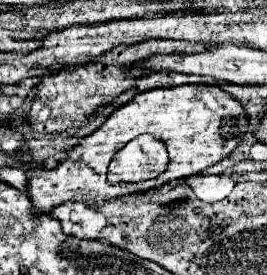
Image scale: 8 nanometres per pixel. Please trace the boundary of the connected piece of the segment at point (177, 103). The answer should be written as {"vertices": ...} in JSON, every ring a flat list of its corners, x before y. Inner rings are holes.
{"vertices":[[185,84,173,88,153,88,139,92,131,102,119,106,93,134,79,140,77,146,67,150,67,158,57,162,55,168,45,168,27,180,27,196,37,214,49,214,53,208,65,202,83,202,99,206,107,200,115,200,125,194,145,192,149,188,163,186,173,180,185,180,207,166,223,160,233,152,247,132,247,114,237,100,225,94,219,86],[141,134,157,136,167,148,169,164,163,174,145,182,109,184,107,166,113,156,133,138]]}

